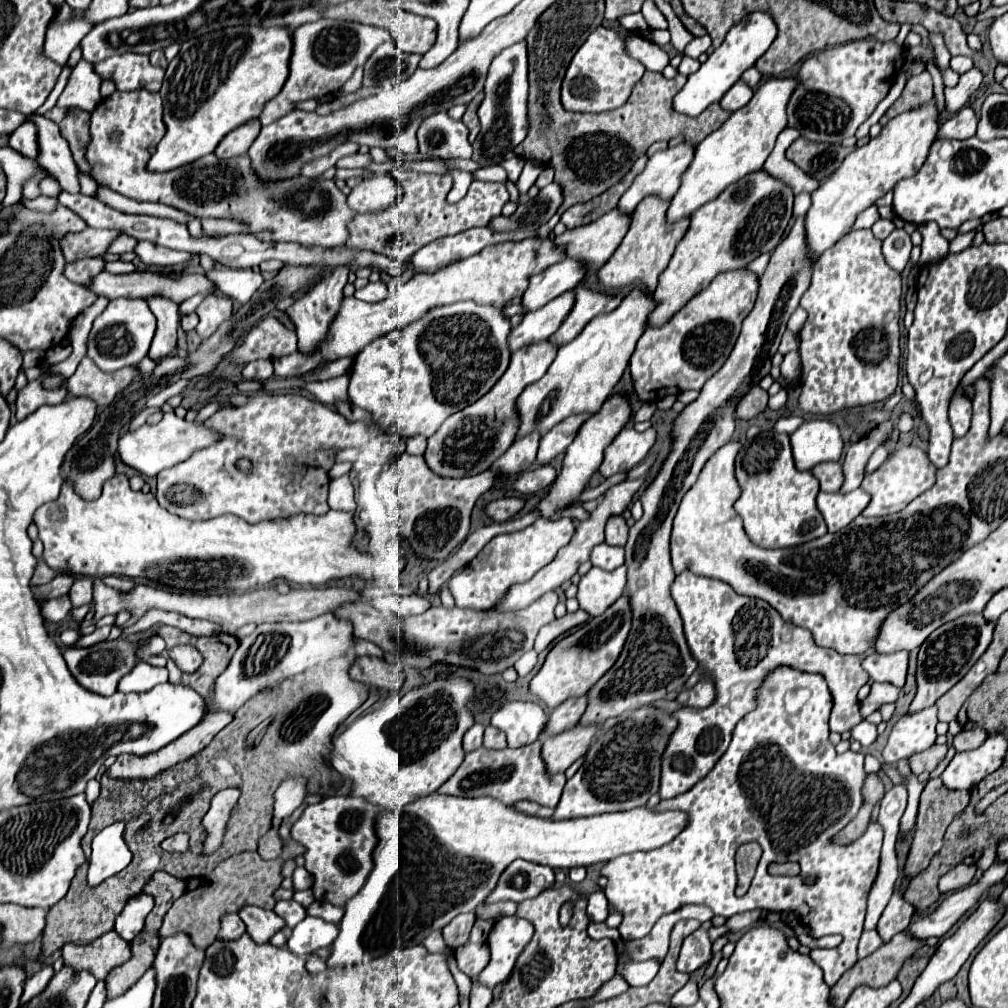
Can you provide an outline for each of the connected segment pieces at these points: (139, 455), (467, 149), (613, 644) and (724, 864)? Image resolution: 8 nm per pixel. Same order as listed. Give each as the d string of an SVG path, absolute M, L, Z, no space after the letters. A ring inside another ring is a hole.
M164 413L160 423L156 423L156 425L146 423L136 431L124 433L118 443L118 457L126 465L138 469L142 475L156 477L162 469L188 459L194 451L208 447L210 443L214 443L220 437L222 435L216 429L208 427L206 421L186 421L186 419L178 417L176 413Z
M446 113L432 115L424 119L420 131L418 131L418 143L420 143L420 153L424 155L436 155L442 159L471 159L473 147L469 139L469 130L462 121L452 121Z
M624 593L612 607L608 607L602 615L592 617L582 627L576 627L566 637L554 643L554 647L548 651L544 665L530 681L530 691L540 697L546 707L552 711L560 703L564 703L570 697L582 697L588 693L588 689L614 665L618 659L624 639L630 631L630 607L628 607L628 595Z
M776 667L776 669L772 669L772 671L766 675L766 679L762 681L762 685L760 685L760 689L758 689L758 705L756 705L756 709L752 709L748 715L744 715L744 717L738 721L738 725L736 725L736 729L734 729L734 733L732 733L732 741L730 741L728 751L718 759L718 763L712 767L712 771L710 771L704 779L700 779L690 791L680 793L680 795L676 795L676 797L672 797L672 799L662 799L662 801L660 801L658 811L684 811L684 813L688 815L688 823L686 823L686 827L682 829L682 833L680 833L678 837L674 837L670 843L666 843L666 845L658 847L658 849L622 855L622 857L618 857L618 859L608 861L608 863L602 867L602 875L608 877L608 901L610 901L610 905L612 905L616 911L622 911L622 915L624 915L624 921L622 921L620 927L618 927L618 931L620 931L622 937L626 937L626 939L634 939L634 937L636 937L636 939L638 939L638 937L648 935L650 929L654 927L654 923L656 923L662 915L672 913L672 911L676 911L678 907L682 907L682 905L686 905L686 903L700 903L700 905L706 905L706 907L710 907L710 909L714 911L714 915L722 915L722 917L732 917L732 915L736 915L736 913L752 911L752 909L766 909L766 911L778 911L778 913L782 913L782 911L796 911L796 913L800 915L802 923L806 923L806 925L812 927L812 937L822 937L822 935L832 935L832 933L838 933L838 935L844 937L844 941L842 941L838 947L834 947L834 949L816 949L816 947L814 947L812 953L810 953L812 961L814 961L816 965L822 967L822 971L824 971L824 981L826 981L830 987L858 961L858 957L856 957L856 947L858 947L858 939L860 939L862 925L864 925L866 895L868 895L870 885L874 883L876 873L878 873L878 859L880 859L880 847L882 847L882 829L880 829L880 825L878 825L876 821L870 821L870 825L868 825L864 837L856 839L854 843L850 843L850 845L846 845L846 847L830 845L832 835L836 835L842 827L846 827L846 823L848 823L848 821L856 815L856 811L860 809L860 805L862 805L860 789L862 789L862 781L864 781L864 775L866 775L866 773L864 773L864 753L860 753L860 751L858 751L858 753L850 751L850 753L838 755L838 753L834 751L834 745L829 741L830 730L828 721L830 709L832 709L832 695L830 695L830 691L828 691L826 679L824 679L820 673L806 673L806 671L798 671L798 669L794 669L794 667ZM750 841L758 841L758 843L762 845L764 853L762 853L762 859L760 859L760 863L758 863L758 873L756 873L756 877L754 877L754 881L752 881L748 893L742 895L742 897L738 897L738 895L734 893L734 891L736 891L736 883L738 883L738 877L734 875L734 873L736 873L734 855L736 855L736 851L738 851L738 847L740 847L742 843L750 843ZM772 861L780 861L780 863L782 863L782 861L798 861L798 863L802 865L802 871L800 871L798 877L786 877L786 875L772 877L772 875L768 875L768 871L766 871L768 865L770 865ZM808 877L812 879L810 885L806 883Z

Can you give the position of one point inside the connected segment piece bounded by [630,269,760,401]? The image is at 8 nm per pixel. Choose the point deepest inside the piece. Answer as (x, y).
(693, 345)

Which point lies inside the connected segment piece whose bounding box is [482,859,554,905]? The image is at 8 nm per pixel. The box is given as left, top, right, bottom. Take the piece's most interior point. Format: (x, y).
(521, 880)

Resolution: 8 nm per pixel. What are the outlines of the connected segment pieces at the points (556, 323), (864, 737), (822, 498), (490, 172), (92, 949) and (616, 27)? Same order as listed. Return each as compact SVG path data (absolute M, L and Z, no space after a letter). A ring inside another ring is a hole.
M568 291L568 293L552 299L544 307L524 313L522 321L510 320L511 325L516 326L512 327L512 331L508 335L510 353L518 351L522 347L528 347L532 343L546 341L548 335L552 335L552 331L556 331L556 327L560 327L560 319L564 319L564 315L568 315L568 311L572 309L572 299L574 299L574 293Z
M860 721L854 729L852 729L852 739L858 739L862 743L862 747L868 747L870 743L874 743L878 731L876 731L876 725L870 723L870 721Z
M856 489L852 493L818 493L818 509L826 519L828 531L840 531L842 527L846 527L854 517L858 517L864 507L868 505L870 495L862 489Z
M484 167L472 173L474 179L482 179L482 181L504 181L506 179L506 171L502 167Z
M110 931L88 945L64 945L62 959L76 973L90 971L98 981L104 981L116 965L130 959L130 945L116 931Z
M604 21L602 23L604 27L612 29L618 33L620 39L624 39L624 47L626 47L626 53L632 57L632 59L638 59L640 63L646 65L646 69L650 71L662 71L670 57L666 51L662 51L662 47L658 47L656 43L650 42L650 39L646 39L640 35L634 35L630 31L626 31L620 21Z

